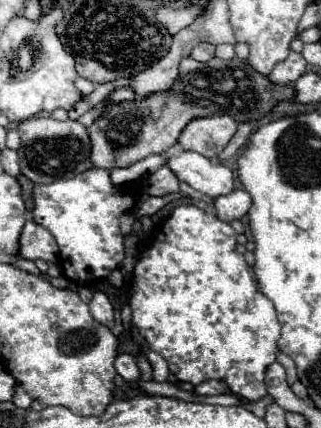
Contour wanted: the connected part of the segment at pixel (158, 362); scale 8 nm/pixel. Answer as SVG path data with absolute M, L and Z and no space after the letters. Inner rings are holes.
M144 350L144 354L150 360L150 364L154 366L154 382L166 382L168 374L170 374L166 360L162 356L158 356L156 352L152 352L152 350Z

